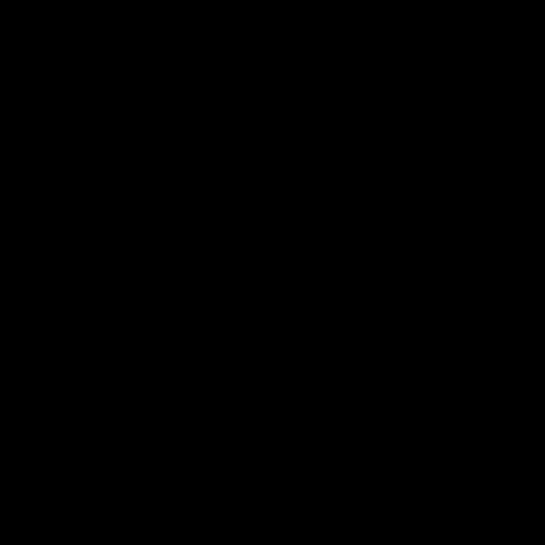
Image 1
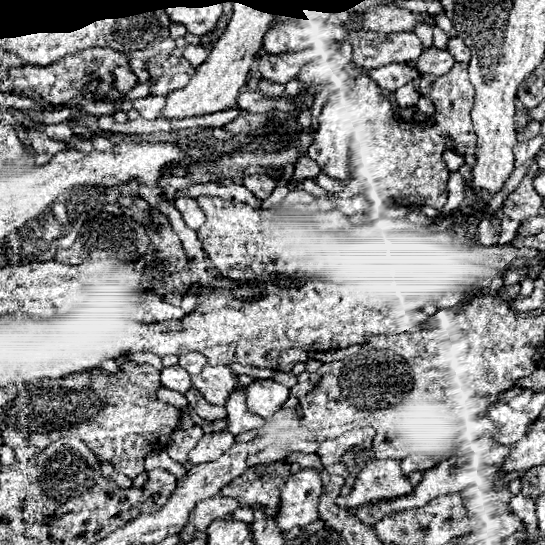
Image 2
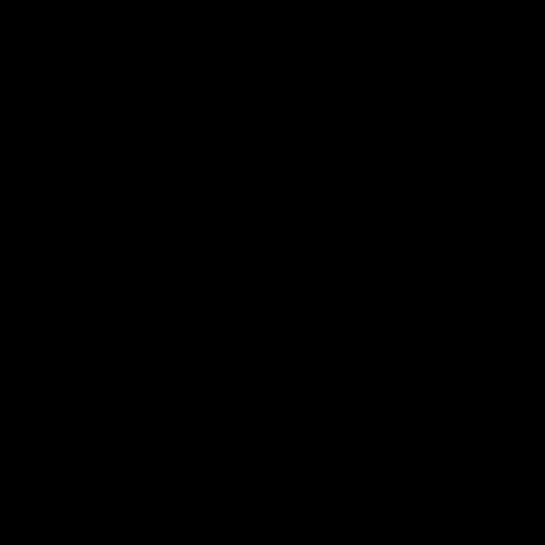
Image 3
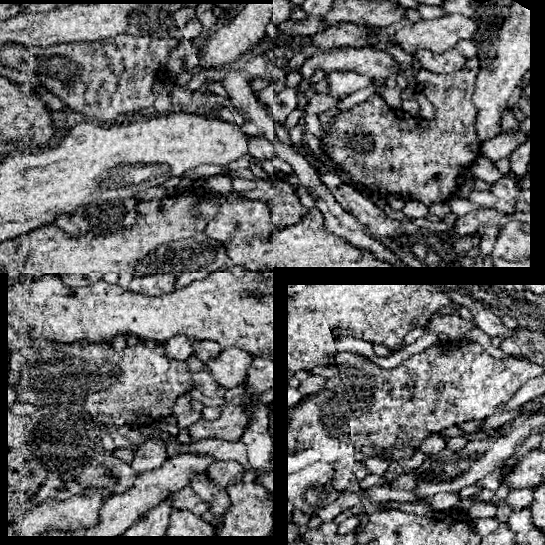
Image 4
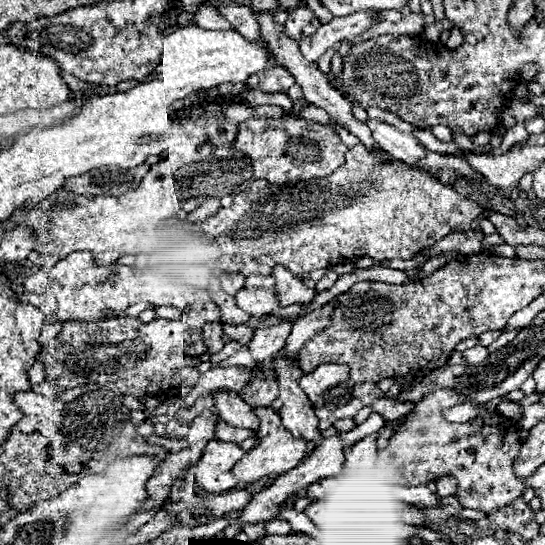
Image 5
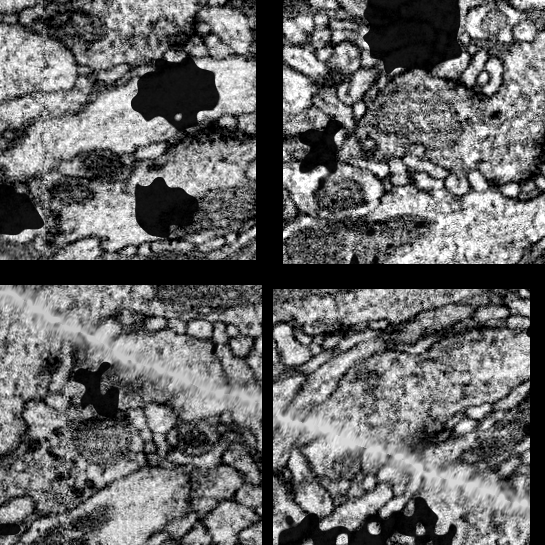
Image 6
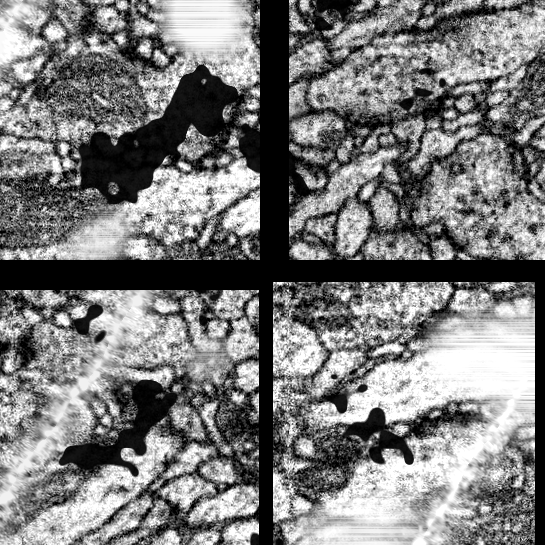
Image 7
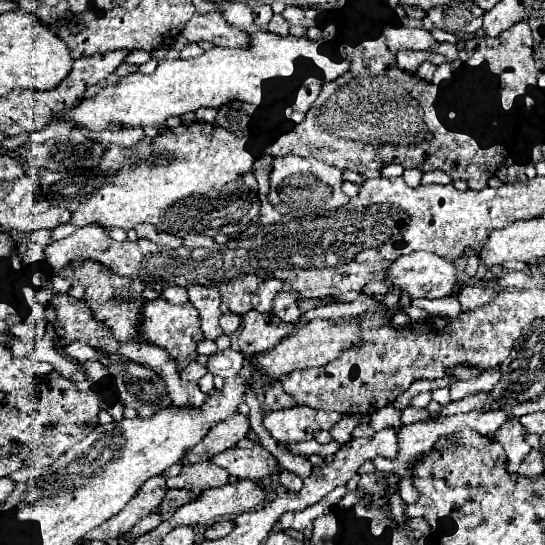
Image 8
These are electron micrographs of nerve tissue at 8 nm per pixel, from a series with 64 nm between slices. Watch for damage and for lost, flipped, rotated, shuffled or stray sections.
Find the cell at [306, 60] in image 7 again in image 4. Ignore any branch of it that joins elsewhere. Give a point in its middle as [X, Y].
[231, 423]

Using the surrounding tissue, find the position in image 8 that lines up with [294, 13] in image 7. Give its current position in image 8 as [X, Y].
[273, 307]

